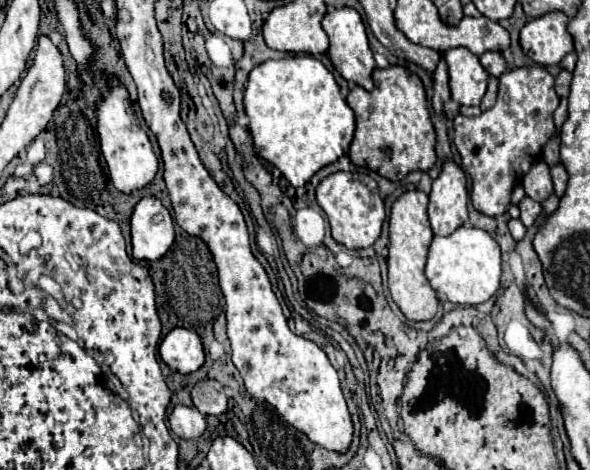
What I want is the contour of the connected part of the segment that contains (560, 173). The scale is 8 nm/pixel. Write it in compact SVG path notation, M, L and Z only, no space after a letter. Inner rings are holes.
M563 165L551 167L551 177L553 177L553 185L555 185L555 195L563 197L565 195L565 185L569 181L569 175L567 175L565 167Z

